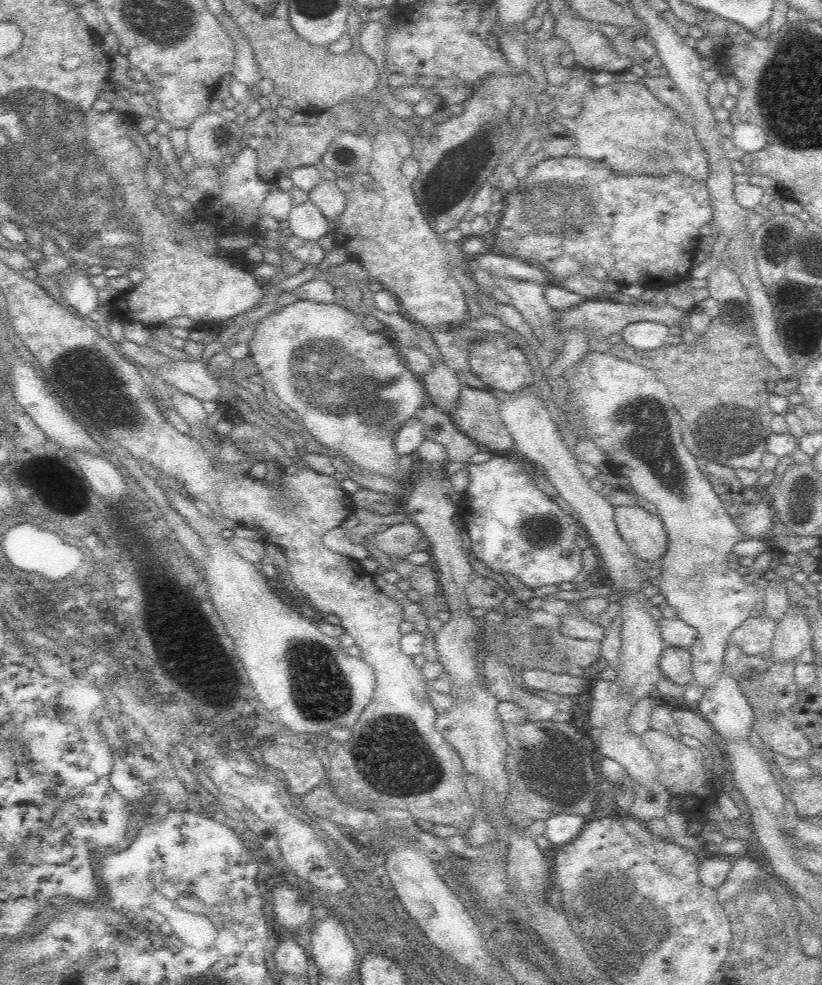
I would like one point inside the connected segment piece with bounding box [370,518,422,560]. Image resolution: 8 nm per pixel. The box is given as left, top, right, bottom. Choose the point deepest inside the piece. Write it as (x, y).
(397, 541)

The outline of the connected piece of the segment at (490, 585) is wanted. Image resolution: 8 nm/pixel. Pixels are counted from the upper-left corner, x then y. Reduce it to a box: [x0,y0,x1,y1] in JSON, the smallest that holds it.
[466,575,510,611]

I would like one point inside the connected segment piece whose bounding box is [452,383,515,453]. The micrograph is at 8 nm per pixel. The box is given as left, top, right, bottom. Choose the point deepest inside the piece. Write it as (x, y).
(476, 414)

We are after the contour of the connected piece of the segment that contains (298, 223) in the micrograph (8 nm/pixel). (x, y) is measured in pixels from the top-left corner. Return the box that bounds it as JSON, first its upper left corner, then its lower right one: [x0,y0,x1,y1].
[287,200,328,241]

